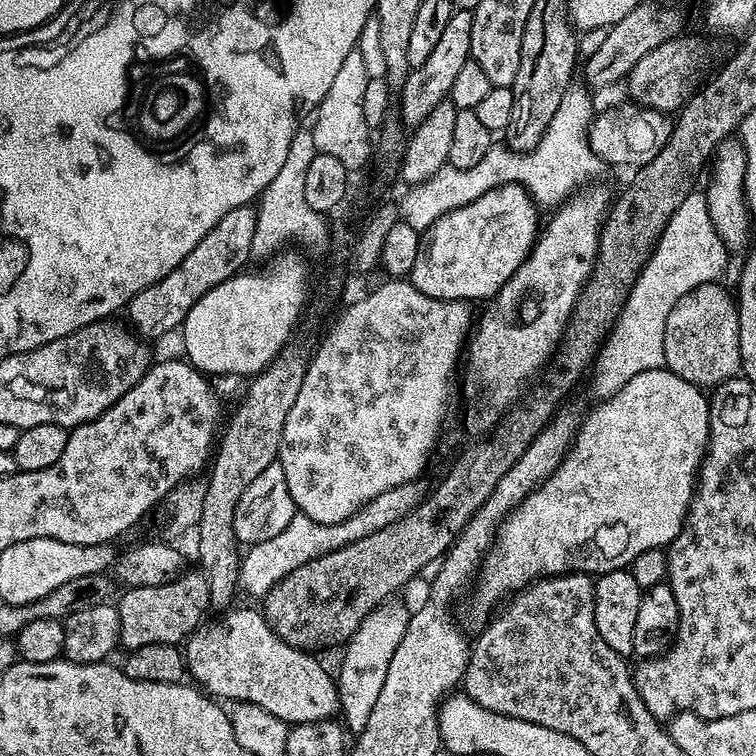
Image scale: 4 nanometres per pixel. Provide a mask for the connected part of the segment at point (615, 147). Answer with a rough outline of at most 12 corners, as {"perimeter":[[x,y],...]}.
{"perimeter":[[630,102],[593,115],[588,141],[605,165],[635,170],[673,123]]}

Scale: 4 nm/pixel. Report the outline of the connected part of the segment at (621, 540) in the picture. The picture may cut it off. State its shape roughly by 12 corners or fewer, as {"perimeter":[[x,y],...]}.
{"perimeter":[[663,367],[583,417],[478,569],[627,569],[684,529],[709,397]]}

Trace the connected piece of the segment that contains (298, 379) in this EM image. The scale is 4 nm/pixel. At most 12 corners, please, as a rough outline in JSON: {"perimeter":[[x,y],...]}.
{"perimeter":[[309,357],[247,381],[210,460],[198,568],[213,609],[238,596],[234,506],[277,463]]}

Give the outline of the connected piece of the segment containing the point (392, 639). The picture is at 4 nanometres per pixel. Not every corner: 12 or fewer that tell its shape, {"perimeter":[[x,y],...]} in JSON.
{"perimeter":[[381,606],[346,641],[339,715],[360,733],[409,613]]}

